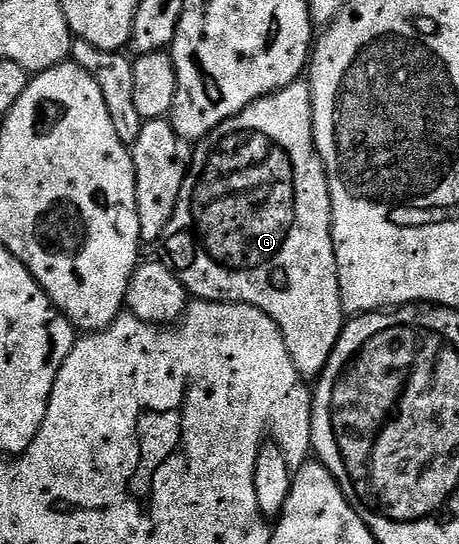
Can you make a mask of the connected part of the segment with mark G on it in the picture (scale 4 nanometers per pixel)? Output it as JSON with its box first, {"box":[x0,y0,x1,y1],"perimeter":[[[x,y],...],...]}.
{"box":[161,80,345,379],"perimeter":[[[296,80],[290,82],[285,88],[275,91],[274,94],[266,94],[264,98],[258,98],[237,116],[225,120],[217,128],[213,128],[213,132],[209,132],[204,138],[199,139],[194,143],[192,150],[195,151],[192,152],[191,158],[189,154],[189,165],[183,176],[177,208],[161,239],[164,254],[162,257],[165,259],[166,265],[170,266],[171,271],[181,280],[188,295],[204,302],[242,302],[244,307],[251,309],[252,306],[255,309],[252,311],[272,318],[275,321],[276,331],[283,337],[287,345],[287,357],[295,365],[299,375],[304,379],[311,377],[314,379],[323,373],[325,364],[341,336],[345,325],[345,311],[341,304],[337,260],[331,235],[331,197],[329,196],[327,173],[323,167],[321,156],[315,150],[310,85],[306,81]]]}

